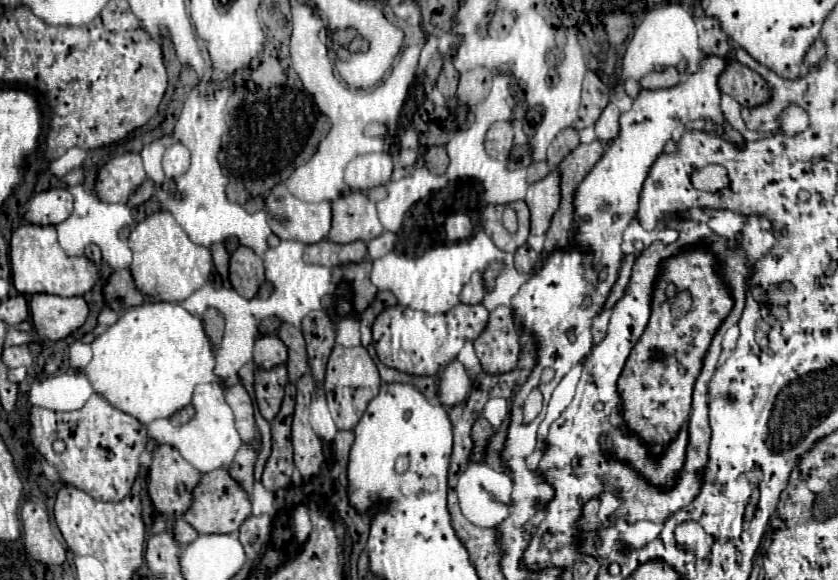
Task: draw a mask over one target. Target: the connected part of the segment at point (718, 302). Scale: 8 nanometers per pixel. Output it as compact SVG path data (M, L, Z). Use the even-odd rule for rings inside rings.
M691 250L663 262L663 274L653 292L651 320L631 350L631 356L619 376L617 388L623 400L623 418L629 432L639 434L655 454L659 454L679 432L691 412L693 384L701 372L703 356L711 344L719 324L731 312L733 300L727 286L717 276L717 264L705 250ZM675 286L675 294L689 290L693 304L685 318L673 318L671 296L667 288Z

